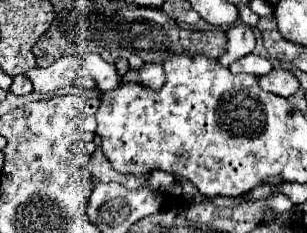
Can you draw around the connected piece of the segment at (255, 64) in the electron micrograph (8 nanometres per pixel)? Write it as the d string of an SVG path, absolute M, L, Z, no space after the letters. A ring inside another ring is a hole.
M250 53L250 55L244 55L242 59L234 61L230 65L230 71L232 73L254 73L260 77L260 75L268 75L272 71L272 63L260 55Z

